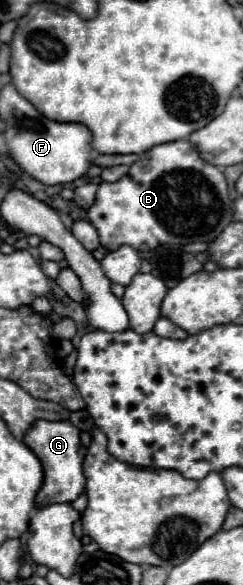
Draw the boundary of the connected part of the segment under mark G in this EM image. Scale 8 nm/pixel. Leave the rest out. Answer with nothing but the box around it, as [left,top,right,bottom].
[23,420,85,506]

